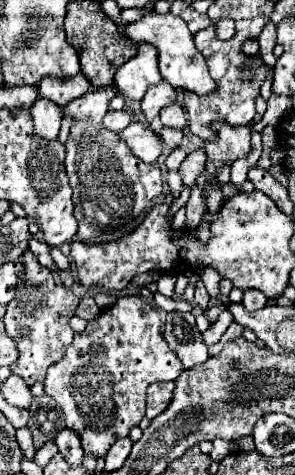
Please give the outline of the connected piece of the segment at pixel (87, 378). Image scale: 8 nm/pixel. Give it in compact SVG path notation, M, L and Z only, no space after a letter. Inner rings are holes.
M138 295L120 297L112 307L102 309L102 313L88 323L84 333L76 333L74 341L68 345L64 357L54 363L46 373L46 395L52 397L64 411L66 429L80 433L82 449L86 457L104 457L116 439L128 437L130 429L138 425L144 417L144 397L146 389L154 381L174 381L182 367L178 357L168 349L160 333L160 317L156 309Z

